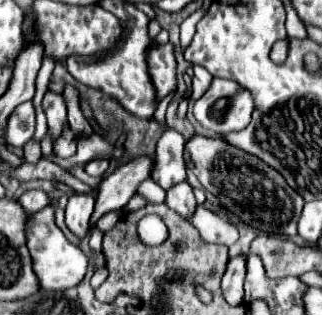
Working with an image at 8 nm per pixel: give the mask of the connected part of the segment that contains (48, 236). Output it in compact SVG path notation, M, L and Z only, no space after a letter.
M45 208L37 214L31 214L27 222L27 246L33 258L33 270L39 278L43 290L71 290L83 282L87 274L87 256L83 250L67 240L67 236L57 228L53 218L53 208Z

